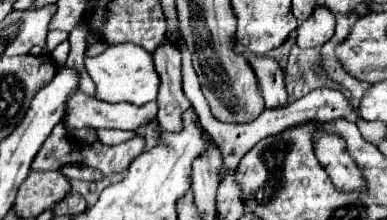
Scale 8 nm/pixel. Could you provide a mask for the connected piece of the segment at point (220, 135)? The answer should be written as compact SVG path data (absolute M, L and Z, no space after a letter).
M177 30L175 34L177 34L177 48L179 48L181 56L183 56L183 92L185 92L185 96L189 98L189 102L193 104L195 112L199 114L203 128L213 136L213 140L217 142L217 146L219 146L219 150L221 150L221 154L223 154L223 172L221 172L221 174L225 174L227 168L235 168L235 166L239 164L239 160L241 160L243 154L247 154L259 140L263 140L263 138L267 138L267 136L271 136L271 134L279 134L279 132L283 132L283 130L289 128L289 126L303 124L303 122L309 122L309 120L327 122L327 120L343 118L343 116L349 116L349 114L355 112L355 108L353 108L351 102L343 96L343 92L333 90L333 88L317 88L317 90L309 92L307 96L303 96L301 100L297 100L297 102L293 102L293 104L289 104L289 106L273 108L273 110L263 110L263 112L259 114L259 118L255 118L253 122L247 122L247 124L227 124L227 122L219 122L219 120L213 118L213 114L211 114L211 110L209 110L209 106L207 106L207 100L205 100L205 96L203 96L201 88L199 88L199 80L197 80L197 74L195 74L193 64L191 64L191 52L189 52L189 48L187 48L187 44L185 44L183 36L181 36L181 32Z

